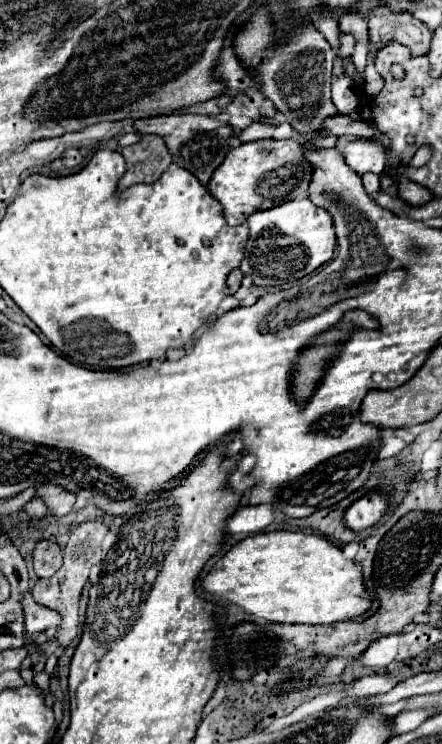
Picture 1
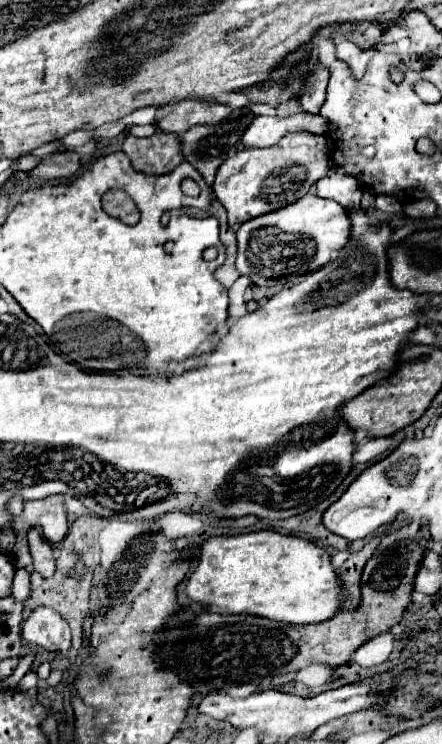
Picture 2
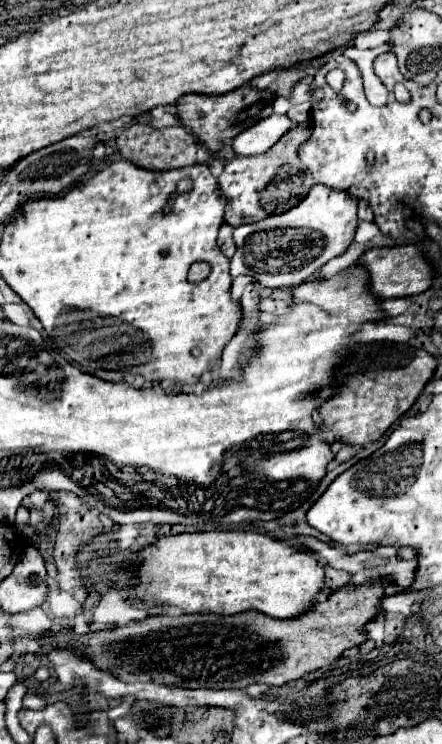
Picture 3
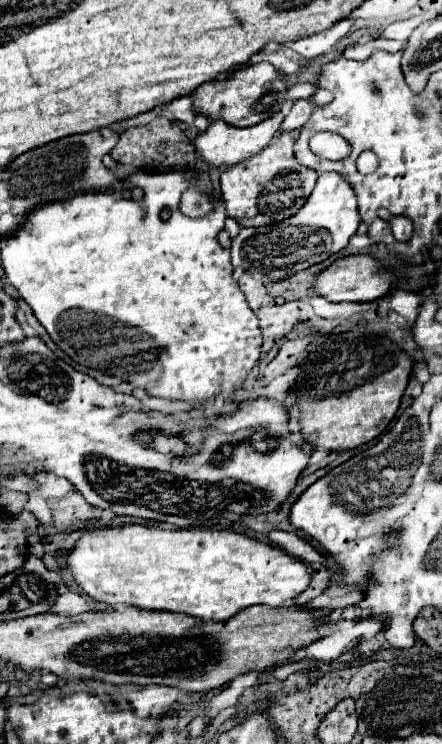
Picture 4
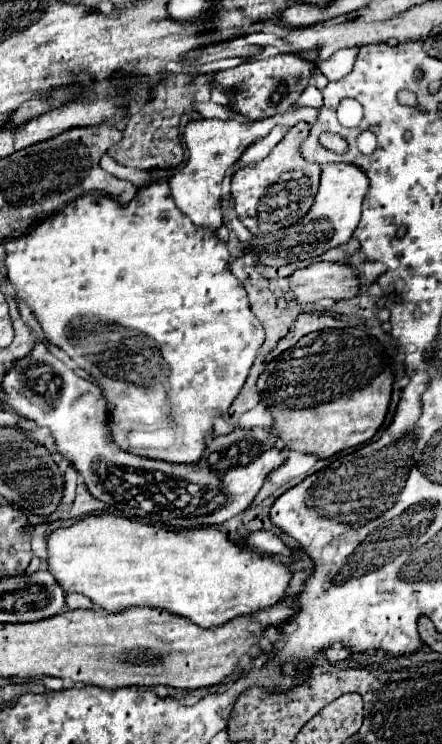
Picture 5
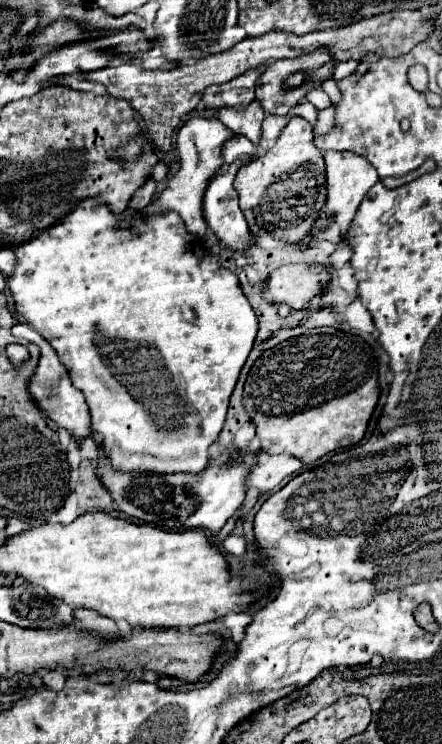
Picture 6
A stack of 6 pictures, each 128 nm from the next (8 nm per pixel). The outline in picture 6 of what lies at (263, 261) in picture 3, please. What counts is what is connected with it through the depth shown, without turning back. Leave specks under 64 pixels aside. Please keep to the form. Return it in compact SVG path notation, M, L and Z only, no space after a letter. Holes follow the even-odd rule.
M328 150L328 152L324 152L324 160L326 160L326 190L328 190L328 194L326 194L324 212L320 212L320 220L316 222L316 228L312 228L312 234L328 232L326 238L336 244L344 238L360 200L378 182L378 174L374 168L370 168L370 164L362 156L358 156L354 152Z

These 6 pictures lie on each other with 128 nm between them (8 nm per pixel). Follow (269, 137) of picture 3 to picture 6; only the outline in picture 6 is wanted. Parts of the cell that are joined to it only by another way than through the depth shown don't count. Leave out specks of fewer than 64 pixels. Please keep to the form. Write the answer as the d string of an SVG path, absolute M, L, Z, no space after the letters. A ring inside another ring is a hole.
M333 105L318 111L318 122L314 125L314 135L324 135L334 128L335 107ZM190 118L176 134L176 148L180 154L180 170L176 172L176 178L170 178L166 190L158 196L158 200L154 200L152 204L148 204L144 208L144 214L152 216L152 214L160 214L160 212L176 212L182 216L186 228L190 234L196 236L204 236L206 234L206 224L200 212L200 200L204 196L204 188L208 184L208 180L216 174L216 170L220 168L222 160L220 160L220 148L222 144L232 138L232 130L228 130L218 118Z

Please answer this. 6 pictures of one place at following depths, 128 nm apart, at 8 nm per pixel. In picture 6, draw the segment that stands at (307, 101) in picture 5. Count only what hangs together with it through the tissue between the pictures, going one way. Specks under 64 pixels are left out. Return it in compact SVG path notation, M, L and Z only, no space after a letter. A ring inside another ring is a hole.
M316 88L314 92L308 92L308 100L312 102L312 104L316 104L316 108L318 110L324 110L326 106L330 106L332 102L330 102L330 98L328 98L328 94L326 92L322 92L320 88Z

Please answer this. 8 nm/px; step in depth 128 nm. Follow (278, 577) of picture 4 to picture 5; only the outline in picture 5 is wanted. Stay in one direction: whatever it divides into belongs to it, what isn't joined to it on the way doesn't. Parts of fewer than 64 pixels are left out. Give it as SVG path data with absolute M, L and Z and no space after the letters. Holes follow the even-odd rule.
M112 514L84 516L68 528L54 530L46 538L46 570L56 578L66 594L84 594L92 604L106 612L114 614L126 608L148 606L188 618L202 628L220 626L236 616L246 616L276 604L290 582L290 570L284 564L230 542L226 534L216 528L174 532Z

